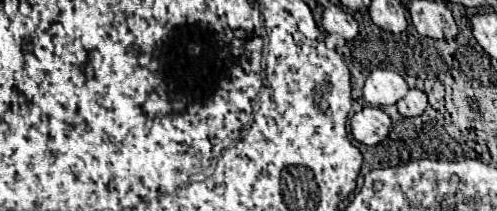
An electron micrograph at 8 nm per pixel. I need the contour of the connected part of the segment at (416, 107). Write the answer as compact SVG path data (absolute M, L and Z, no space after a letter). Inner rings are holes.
M409 90L405 98L397 102L397 108L403 116L421 116L427 108L427 94L423 90Z

